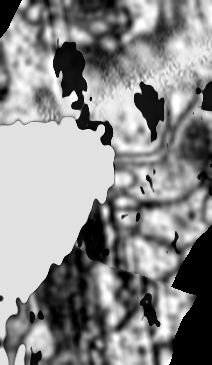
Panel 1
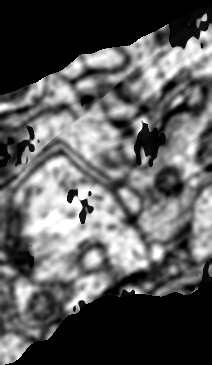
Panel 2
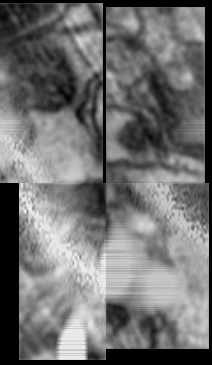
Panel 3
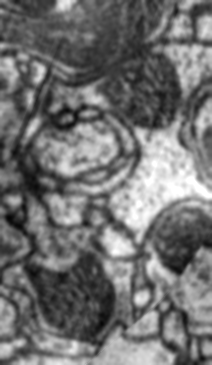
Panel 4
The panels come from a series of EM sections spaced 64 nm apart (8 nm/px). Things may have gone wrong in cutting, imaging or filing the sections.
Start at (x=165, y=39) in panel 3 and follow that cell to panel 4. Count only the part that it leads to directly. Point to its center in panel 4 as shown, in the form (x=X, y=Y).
(x=83, y=295)

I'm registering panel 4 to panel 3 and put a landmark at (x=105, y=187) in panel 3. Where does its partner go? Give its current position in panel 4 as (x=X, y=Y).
(x=72, y=40)

